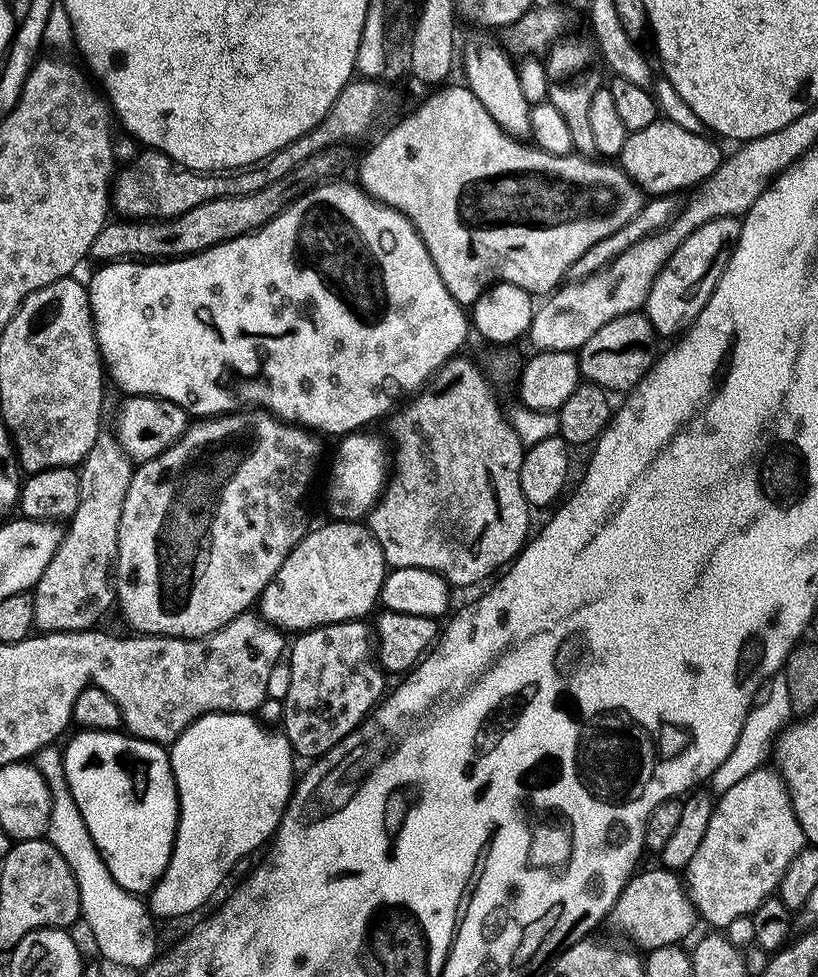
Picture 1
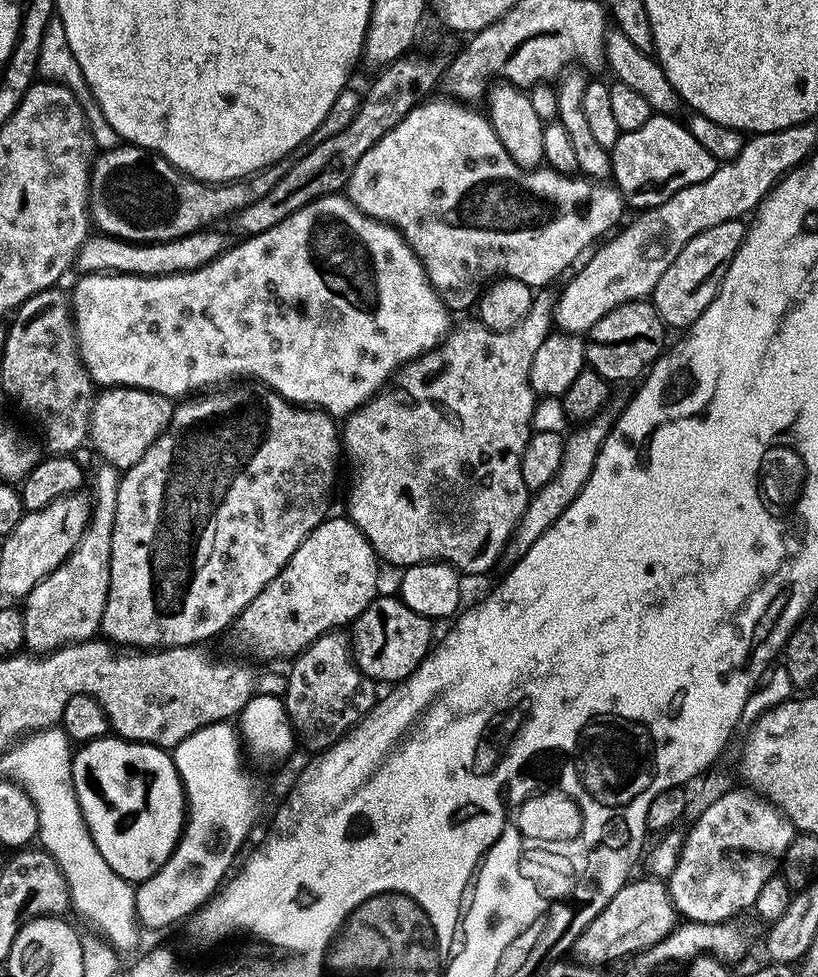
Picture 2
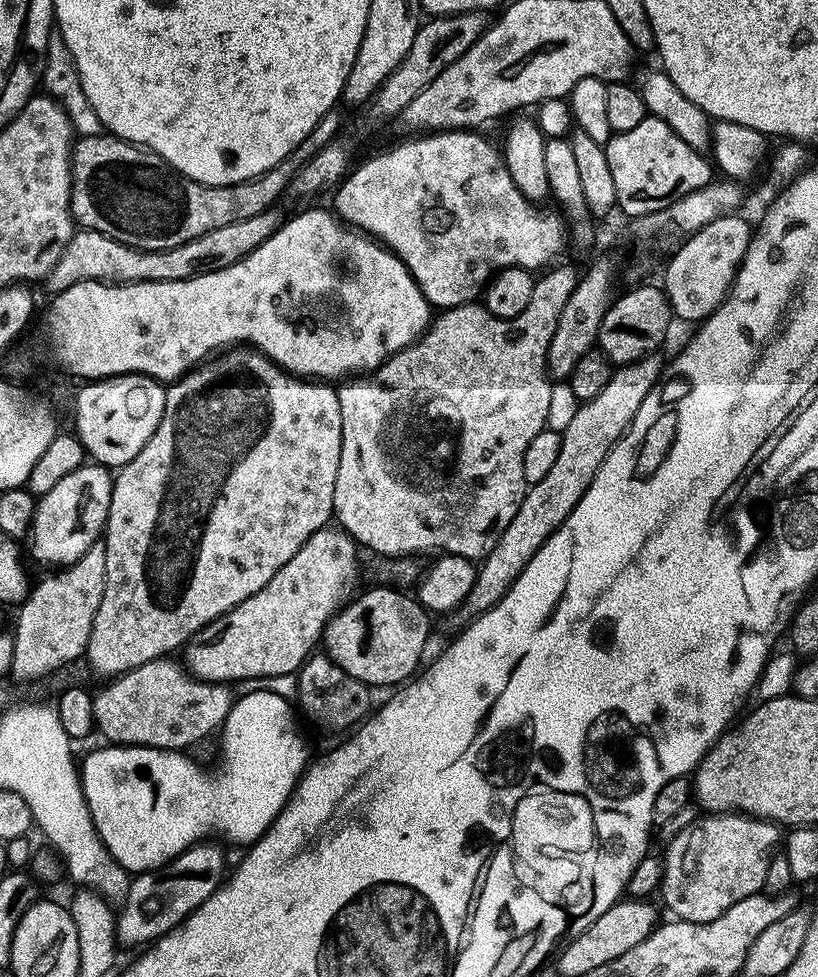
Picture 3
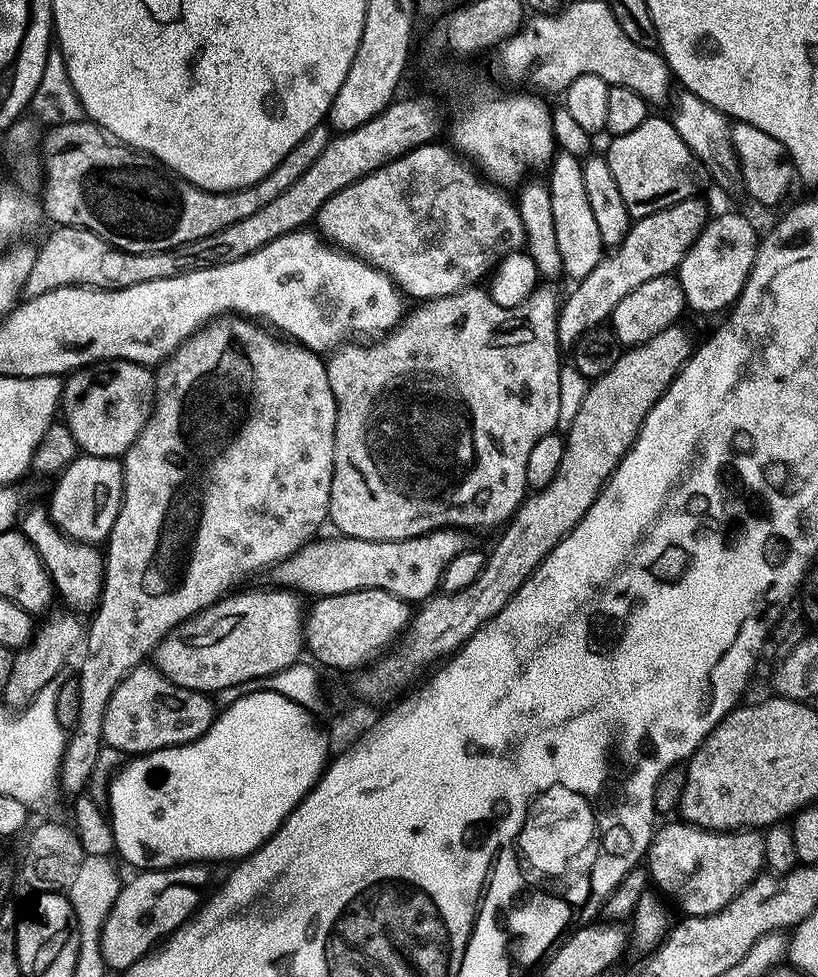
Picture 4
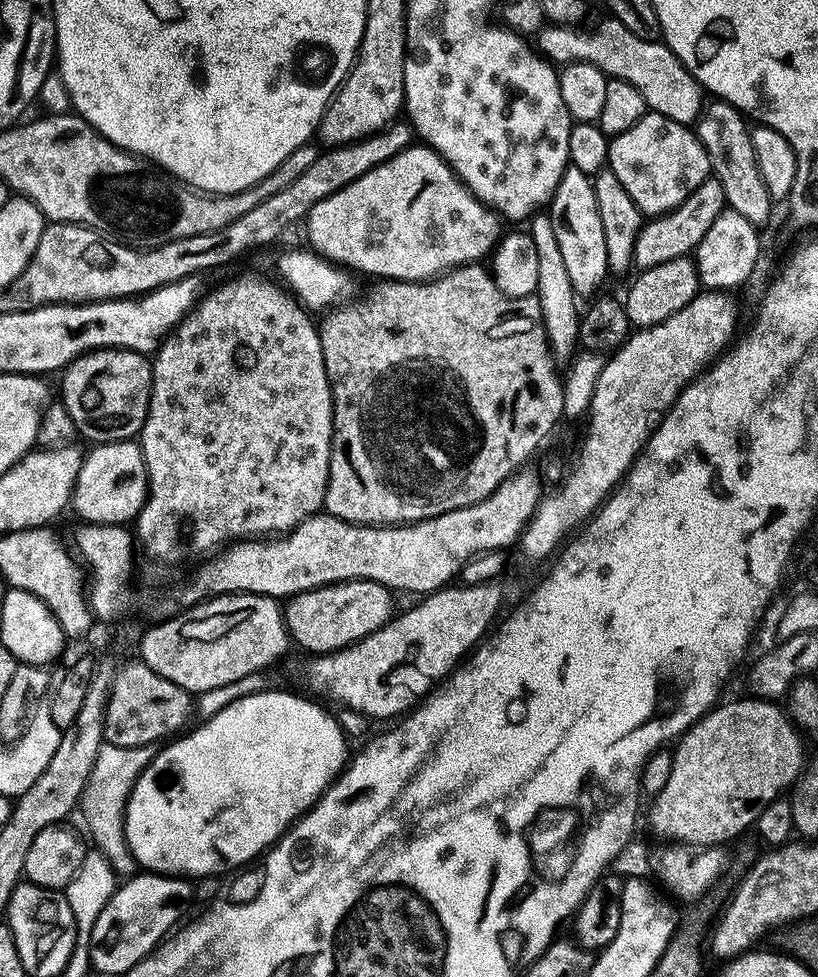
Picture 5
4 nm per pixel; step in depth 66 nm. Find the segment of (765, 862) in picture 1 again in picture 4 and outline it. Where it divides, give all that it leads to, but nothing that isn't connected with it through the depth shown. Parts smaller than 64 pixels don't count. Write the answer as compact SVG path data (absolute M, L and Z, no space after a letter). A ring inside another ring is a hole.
M687 822L657 827L652 833L646 853L646 869L651 883L660 887L678 907L685 917L709 916L733 900L740 892L761 875L765 867L763 854L763 835L756 830L737 830L734 832L708 832Z

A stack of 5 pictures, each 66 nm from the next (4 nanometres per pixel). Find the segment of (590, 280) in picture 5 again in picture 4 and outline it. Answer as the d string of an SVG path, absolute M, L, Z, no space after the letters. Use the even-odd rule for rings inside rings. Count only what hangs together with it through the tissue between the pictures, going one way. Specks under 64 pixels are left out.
M563 150L557 151L547 172L550 210L554 210L554 238L558 238L558 254L562 254L562 272L565 277L568 275L572 282L577 282L586 278L604 257L606 246L602 242L602 234L598 234L594 210L590 210L590 202L586 199L581 157Z

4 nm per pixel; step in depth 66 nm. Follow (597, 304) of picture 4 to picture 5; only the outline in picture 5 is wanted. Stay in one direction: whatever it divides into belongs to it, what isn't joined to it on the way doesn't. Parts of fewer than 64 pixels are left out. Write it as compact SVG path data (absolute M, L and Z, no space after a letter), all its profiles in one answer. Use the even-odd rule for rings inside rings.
M709 176L702 186L687 196L686 202L668 212L664 216L653 217L640 229L635 243L633 265L640 270L653 268L674 258L688 256L695 251L706 231L727 207L727 196L722 190L722 184L715 176Z

